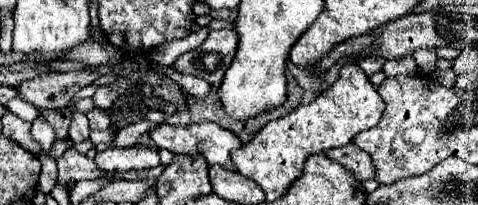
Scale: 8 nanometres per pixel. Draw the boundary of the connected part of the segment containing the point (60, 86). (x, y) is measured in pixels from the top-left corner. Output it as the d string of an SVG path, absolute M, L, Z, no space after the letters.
M89 70L83 72L49 72L37 76L29 82L23 82L17 92L23 100L31 102L35 108L47 110L65 110L71 104L71 98L97 76Z

